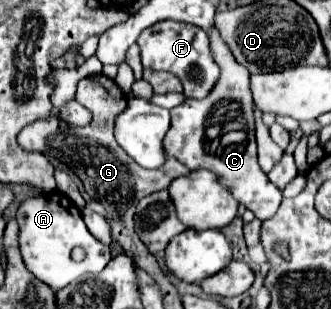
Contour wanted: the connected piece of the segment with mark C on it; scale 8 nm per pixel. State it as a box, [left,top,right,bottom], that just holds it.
[164,31,282,221]

